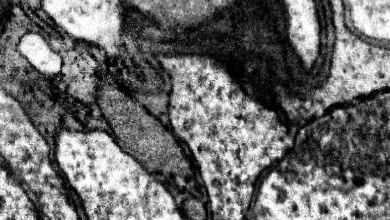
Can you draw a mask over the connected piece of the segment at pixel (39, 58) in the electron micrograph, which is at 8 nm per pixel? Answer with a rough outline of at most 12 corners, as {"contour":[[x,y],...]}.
{"contour":[[39,32],[23,34],[17,52],[43,75],[61,70],[61,56]]}

